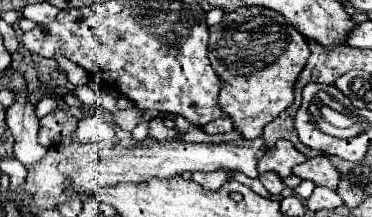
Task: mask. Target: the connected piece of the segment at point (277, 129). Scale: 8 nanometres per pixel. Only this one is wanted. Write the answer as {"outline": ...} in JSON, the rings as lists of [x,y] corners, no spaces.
{"outline":[[[287,113],[277,115],[277,117],[275,117],[271,123],[267,123],[265,129],[263,129],[263,141],[265,141],[265,147],[267,147],[267,149],[273,147],[275,141],[279,141],[279,139],[291,141],[301,153],[305,153],[305,155],[309,157],[309,151],[311,151],[311,149],[299,141],[299,135],[297,135],[295,125],[293,125],[293,117],[287,115]]]}

